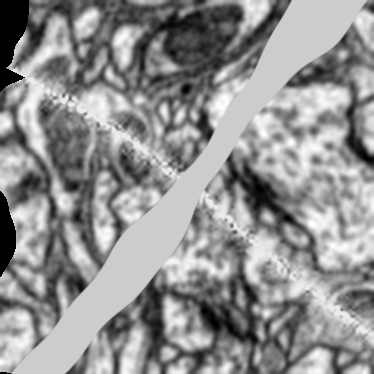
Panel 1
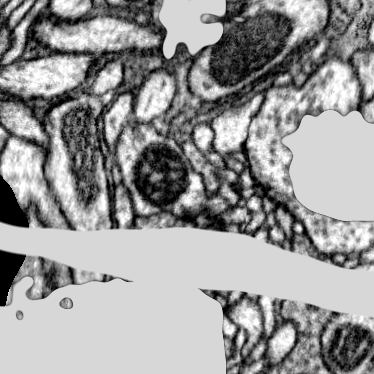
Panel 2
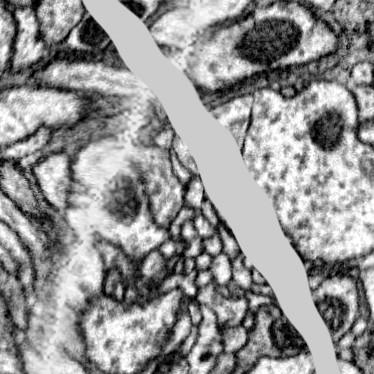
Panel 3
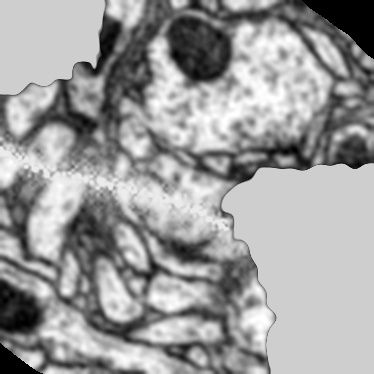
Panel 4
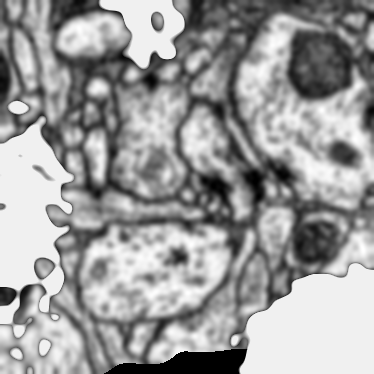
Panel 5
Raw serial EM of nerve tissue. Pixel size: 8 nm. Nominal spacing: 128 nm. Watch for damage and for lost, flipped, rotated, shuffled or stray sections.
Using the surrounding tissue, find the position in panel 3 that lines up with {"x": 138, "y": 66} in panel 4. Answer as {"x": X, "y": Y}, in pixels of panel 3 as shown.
{"x": 288, "y": 86}

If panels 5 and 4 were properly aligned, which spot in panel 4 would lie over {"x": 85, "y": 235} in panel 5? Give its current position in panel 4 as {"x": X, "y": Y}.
{"x": 213, "y": 331}

